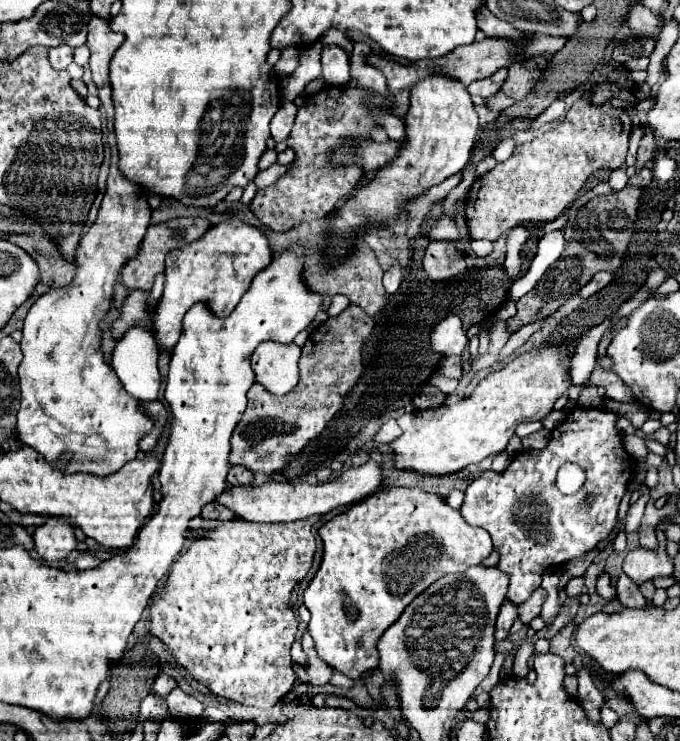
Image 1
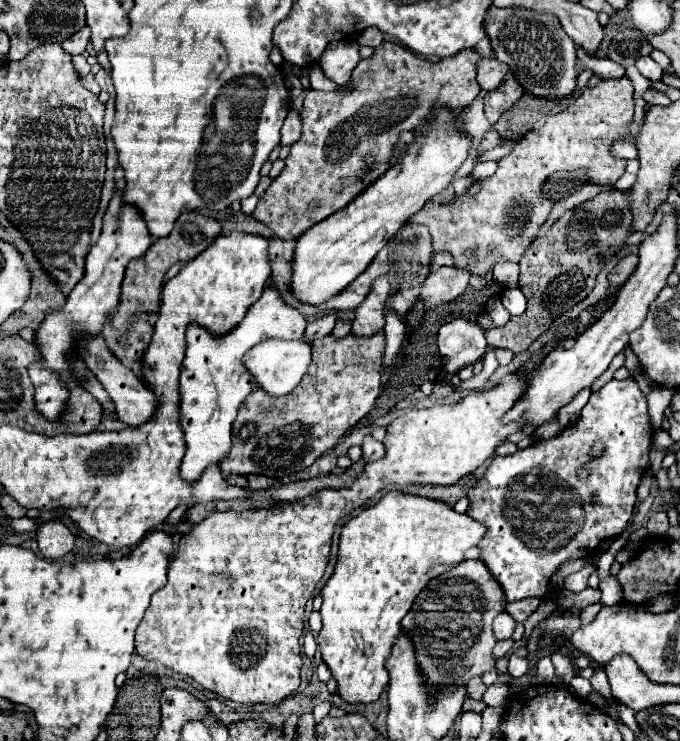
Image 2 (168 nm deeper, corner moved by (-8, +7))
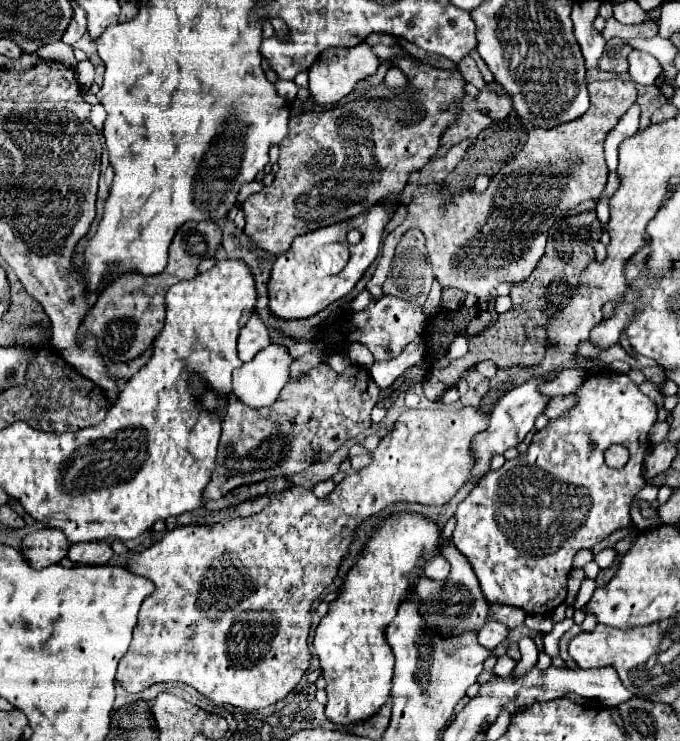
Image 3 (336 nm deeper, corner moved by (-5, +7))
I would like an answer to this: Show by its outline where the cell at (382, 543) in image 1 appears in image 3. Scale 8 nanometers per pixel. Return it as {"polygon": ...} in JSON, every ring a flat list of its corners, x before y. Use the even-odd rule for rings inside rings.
{"polygon":[[398,514,386,520,372,534,370,542,364,548,362,558,358,558,358,566,352,568,344,580,342,594,338,600,330,604,328,614,320,620,314,634,314,650,320,656,322,676,326,680,326,718,336,724,356,724,372,718,388,700,394,672,394,654,390,644,386,642,386,626,394,620,398,606,406,598,412,588,414,578,422,572,424,564,438,554,440,546,440,530,432,520,420,518,416,514]]}

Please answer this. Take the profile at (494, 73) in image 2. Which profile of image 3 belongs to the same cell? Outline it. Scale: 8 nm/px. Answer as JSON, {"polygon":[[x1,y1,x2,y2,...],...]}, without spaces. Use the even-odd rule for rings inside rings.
{"polygon":[[464,56,464,58,458,62,458,70,460,70,462,78,464,78,468,84,472,84,472,86,476,86,476,88,484,88,484,86,486,86,486,82,482,80,482,74,480,74,476,62,474,62,470,56]]}

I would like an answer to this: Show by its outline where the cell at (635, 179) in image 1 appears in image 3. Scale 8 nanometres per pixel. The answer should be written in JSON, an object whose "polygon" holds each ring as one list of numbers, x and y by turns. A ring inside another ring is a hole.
{"polygon":[[604,198,604,199,599,199,597,206,596,206,596,213,597,217,601,223,602,227,605,227,605,225,609,221,610,217,610,212,609,212,609,200,610,198]]}

